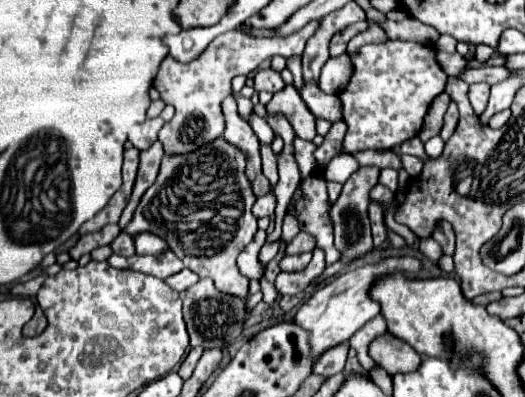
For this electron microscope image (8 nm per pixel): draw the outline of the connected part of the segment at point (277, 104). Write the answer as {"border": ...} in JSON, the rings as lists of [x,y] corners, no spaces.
{"border":[[[287,84],[281,92],[273,94],[271,102],[267,104],[267,112],[275,114],[281,112],[291,122],[295,134],[305,140],[313,140],[315,132],[315,116],[299,96],[299,90],[293,84]]]}

